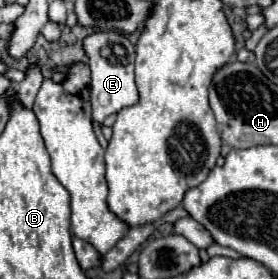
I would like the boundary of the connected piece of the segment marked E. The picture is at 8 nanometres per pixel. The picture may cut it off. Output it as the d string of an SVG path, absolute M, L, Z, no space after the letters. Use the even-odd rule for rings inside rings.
M117 30L107 32L93 32L83 38L83 50L89 58L91 66L91 104L93 104L93 120L103 124L109 114L119 112L125 106L133 106L137 102L137 86L133 78L133 64L135 64L135 46L127 40L125 34ZM109 46L111 54L103 56L101 50Z

